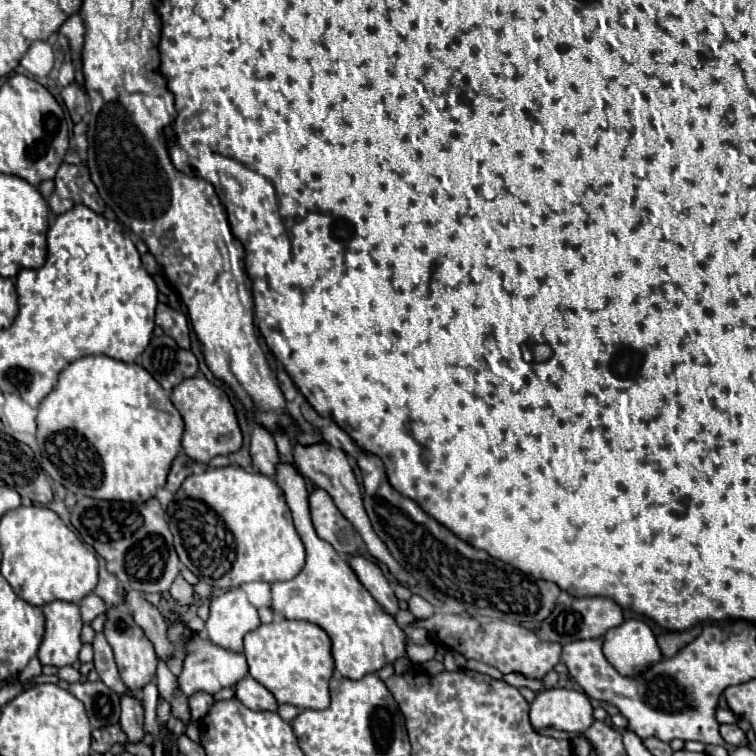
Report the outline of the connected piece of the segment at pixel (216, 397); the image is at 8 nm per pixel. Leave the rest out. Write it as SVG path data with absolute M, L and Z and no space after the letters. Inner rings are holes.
M195 375L195 377L181 381L173 389L171 401L185 421L183 449L193 461L209 463L217 455L229 455L229 453L235 453L241 449L243 435L241 435L237 415L235 415L235 409L229 401L229 397L225 395L223 389L219 389L217 385L207 381L203 375Z

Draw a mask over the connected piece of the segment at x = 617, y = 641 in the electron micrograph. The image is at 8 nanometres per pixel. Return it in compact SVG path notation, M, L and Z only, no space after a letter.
M629 619L603 637L605 659L621 671L621 675L641 675L663 659L651 627L639 619Z

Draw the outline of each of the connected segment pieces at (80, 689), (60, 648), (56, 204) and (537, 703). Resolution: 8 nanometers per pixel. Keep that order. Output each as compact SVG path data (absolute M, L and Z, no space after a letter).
M73 683L69 685L69 693L73 693L85 705L91 727L107 727L119 723L119 695L105 687L105 683Z
M51 601L43 605L43 613L47 619L45 637L39 647L39 661L43 665L65 667L73 665L81 651L81 615L79 605L69 601Z
M61 163L55 175L55 191L49 197L49 207L55 215L61 215L61 211L69 211L73 203L85 203L85 207L93 207L99 215L105 213L105 203L93 187L87 165Z
M553 687L535 695L529 721L535 729L583 733L593 723L593 707L583 691Z

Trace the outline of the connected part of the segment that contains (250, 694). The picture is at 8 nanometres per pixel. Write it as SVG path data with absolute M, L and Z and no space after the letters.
M251 675L243 677L237 685L235 685L235 691L237 691L237 699L249 707L249 709L255 709L255 711L277 711L279 703L277 699L273 699L273 693L269 689L265 689L261 683L257 683Z

